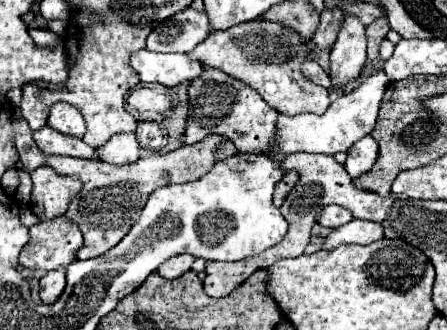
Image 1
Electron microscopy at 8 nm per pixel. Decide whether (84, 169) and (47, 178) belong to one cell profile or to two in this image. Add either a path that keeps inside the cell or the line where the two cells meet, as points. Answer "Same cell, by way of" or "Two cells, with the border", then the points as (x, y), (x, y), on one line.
Two cells, with the border (31, 173), (40, 166), (48, 165), (62, 176), (78, 177), (82, 181), (83, 188), (70, 202), (68, 211), (64, 215)

